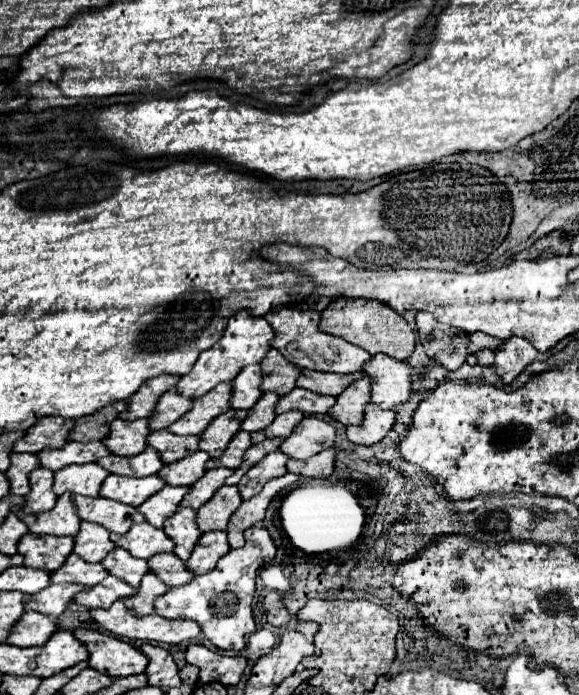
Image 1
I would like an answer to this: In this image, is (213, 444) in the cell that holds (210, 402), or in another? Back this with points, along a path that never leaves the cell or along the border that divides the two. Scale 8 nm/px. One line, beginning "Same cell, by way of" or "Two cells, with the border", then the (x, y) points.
Two cells, with the border (199, 436), (201, 436), (206, 426), (209, 426), (209, 423), (218, 414), (225, 413), (230, 408)

